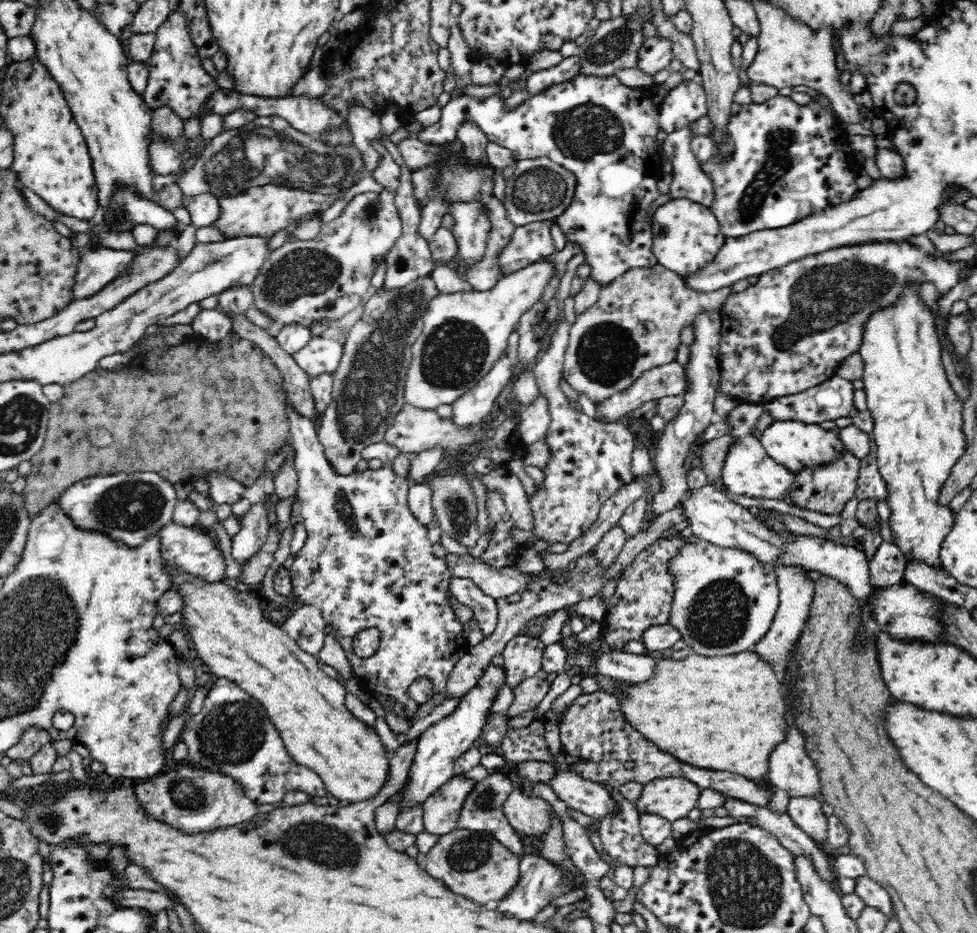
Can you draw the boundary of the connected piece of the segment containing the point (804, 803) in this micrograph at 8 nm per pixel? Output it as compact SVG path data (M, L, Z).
M816 795L790 797L787 813L813 840L826 840L828 819L822 813L822 799Z

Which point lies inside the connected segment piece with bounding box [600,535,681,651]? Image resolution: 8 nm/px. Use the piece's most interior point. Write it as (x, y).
(643, 594)

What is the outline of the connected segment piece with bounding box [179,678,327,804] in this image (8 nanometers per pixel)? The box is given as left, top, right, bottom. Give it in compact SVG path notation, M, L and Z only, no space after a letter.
M217 678L212 690L206 695L201 712L185 723L179 741L188 746L191 763L200 764L207 770L223 771L224 774L231 775L247 790L250 798L259 804L274 804L292 789L304 790L314 796L325 796L327 793L324 782L311 769L298 765L287 752L280 734L272 725L262 704L225 678Z

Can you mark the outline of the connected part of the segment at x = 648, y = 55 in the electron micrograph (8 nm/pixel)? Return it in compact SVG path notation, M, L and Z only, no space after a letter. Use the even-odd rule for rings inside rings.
M657 35L644 39L637 52L636 68L642 74L654 76L656 72L670 66L673 59L669 40L662 40Z

